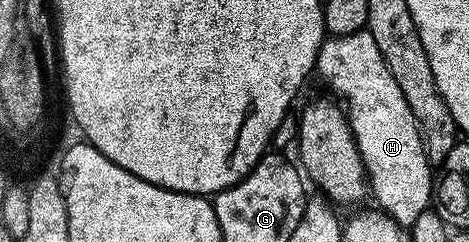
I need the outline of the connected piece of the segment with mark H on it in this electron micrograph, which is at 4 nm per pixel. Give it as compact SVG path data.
M362 28L354 35L325 40L316 56L315 72L337 93L337 98L344 97L348 122L364 160L376 205L400 226L412 226L414 219L433 204L434 169L424 153L420 127L387 69L374 37L367 28Z

